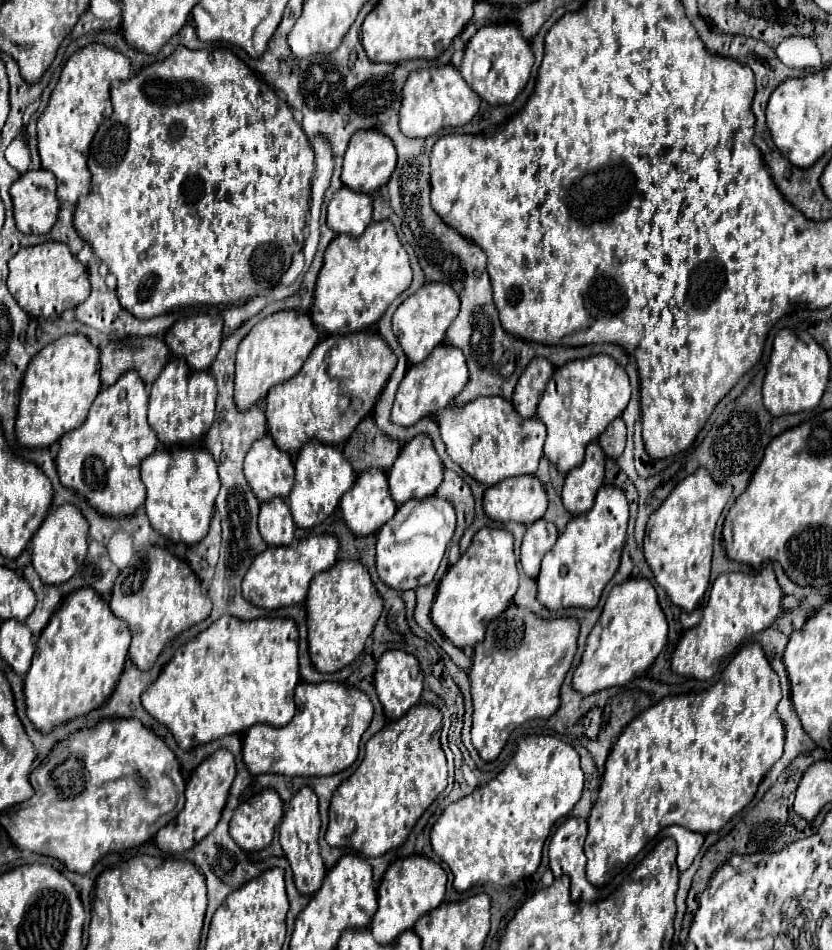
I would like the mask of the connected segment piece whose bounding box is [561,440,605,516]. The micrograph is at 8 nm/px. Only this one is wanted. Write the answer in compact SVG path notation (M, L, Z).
M593 440L585 450L583 464L573 468L565 476L561 498L563 498L563 506L573 516L591 510L595 502L595 494L603 484L603 464L605 464L605 454L601 446Z

